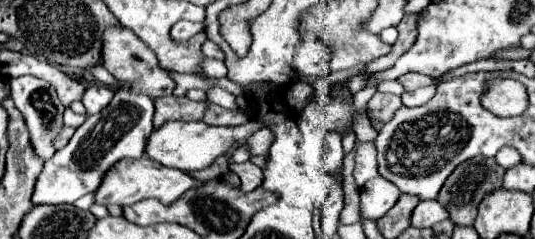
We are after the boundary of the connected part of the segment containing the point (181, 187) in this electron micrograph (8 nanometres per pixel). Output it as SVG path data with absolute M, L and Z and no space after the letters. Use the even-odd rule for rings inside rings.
M145 156L139 160L123 158L115 166L111 166L111 170L107 170L107 174L103 176L101 186L95 190L95 204L127 206L145 198L157 198L163 204L171 204L175 198L179 198L179 194L183 194L187 188L197 186L197 184L199 182L191 178L187 172L177 170L177 168L165 168Z

